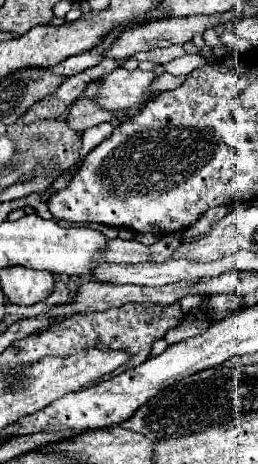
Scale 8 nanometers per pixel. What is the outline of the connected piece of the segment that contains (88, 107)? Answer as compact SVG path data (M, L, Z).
M82 96L78 98L72 108L70 108L70 116L68 116L68 124L70 128L74 128L76 132L84 132L92 126L98 126L102 122L112 122L116 116L110 110L104 110L102 106L96 104L94 98Z

